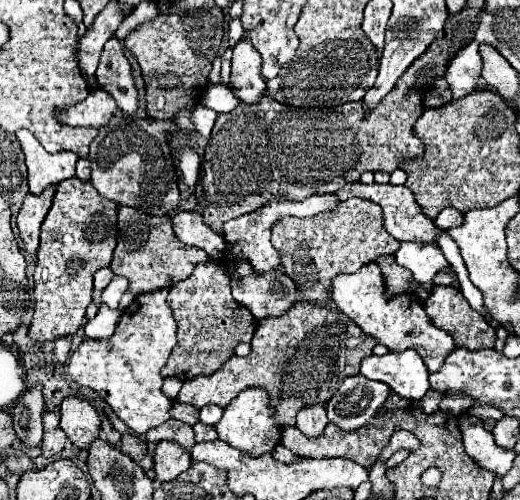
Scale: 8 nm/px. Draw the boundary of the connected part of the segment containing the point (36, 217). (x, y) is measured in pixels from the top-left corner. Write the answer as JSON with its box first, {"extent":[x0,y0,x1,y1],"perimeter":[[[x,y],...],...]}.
{"extent":[17,187,55,255],"perimeter":[[[55,187],[45,189],[41,195],[29,193],[23,201],[21,211],[17,213],[17,227],[21,231],[21,239],[23,239],[23,245],[25,245],[27,253],[31,253],[31,255],[37,253],[39,229],[41,229],[41,223],[43,223],[45,215],[51,209],[53,195],[55,195]]]}

